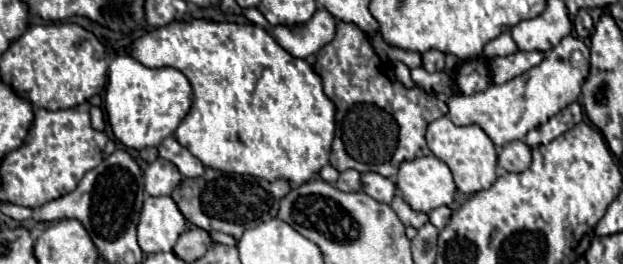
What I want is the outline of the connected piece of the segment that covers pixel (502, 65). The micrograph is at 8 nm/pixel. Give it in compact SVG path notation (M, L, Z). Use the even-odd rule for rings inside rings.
M538 50L536 52L516 52L504 58L490 58L488 68L490 68L492 84L504 84L528 72L530 68L538 66L542 60L544 60L544 52L538 52Z

